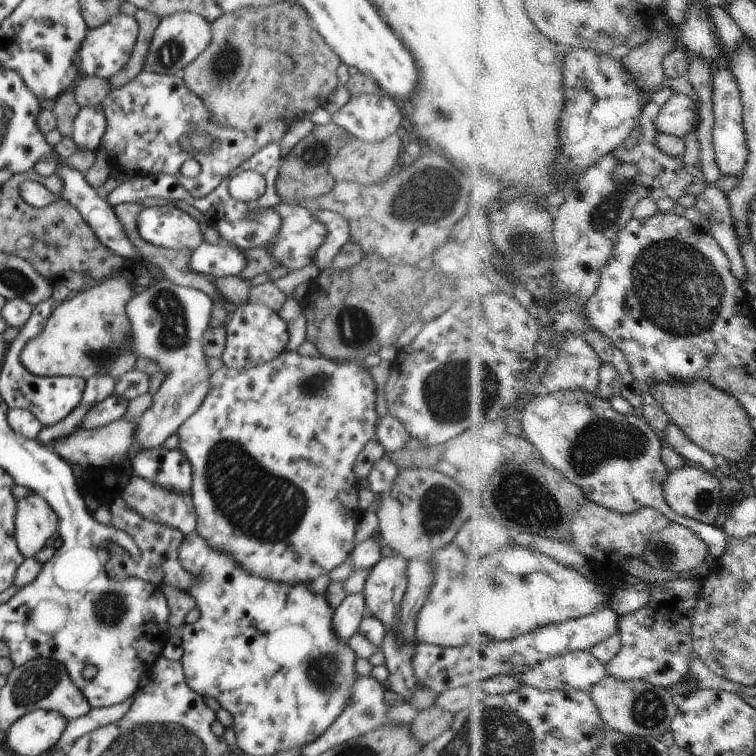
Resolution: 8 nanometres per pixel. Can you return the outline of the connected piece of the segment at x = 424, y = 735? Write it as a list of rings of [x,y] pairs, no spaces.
[[[435,705],[428,710],[420,711],[411,722],[412,736],[422,745],[427,745],[432,739],[442,734],[452,726],[455,714]]]

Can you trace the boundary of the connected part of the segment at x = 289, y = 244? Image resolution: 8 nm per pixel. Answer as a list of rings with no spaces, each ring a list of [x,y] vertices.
[[[285,202],[280,204],[280,215],[282,224],[278,230],[278,236],[274,240],[274,244],[265,250],[277,261],[280,265],[291,270],[302,270],[302,268],[314,264],[314,254],[316,250],[324,244],[326,235],[328,234],[324,220],[314,216],[313,212],[300,206],[298,202]]]

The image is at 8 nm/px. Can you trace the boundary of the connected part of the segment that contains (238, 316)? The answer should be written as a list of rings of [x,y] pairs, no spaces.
[[[250,302],[233,308],[226,324],[226,345],[221,359],[224,366],[234,369],[266,364],[286,351],[289,343],[289,332],[286,322],[277,312],[267,306],[258,306]]]

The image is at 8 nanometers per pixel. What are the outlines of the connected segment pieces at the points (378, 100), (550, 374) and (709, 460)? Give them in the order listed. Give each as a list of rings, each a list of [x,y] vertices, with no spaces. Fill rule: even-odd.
[[[383,93],[360,94],[351,97],[331,116],[331,120],[349,132],[351,138],[374,143],[396,133],[400,128],[400,104]]]
[[[569,336],[560,346],[559,357],[543,374],[543,391],[559,390],[589,392],[598,395],[603,358],[587,337]]]
[[[674,422],[670,423],[670,428],[663,434],[666,444],[669,444],[682,456],[690,461],[702,465],[707,471],[714,471],[716,464],[713,453],[695,444],[687,434]]]

